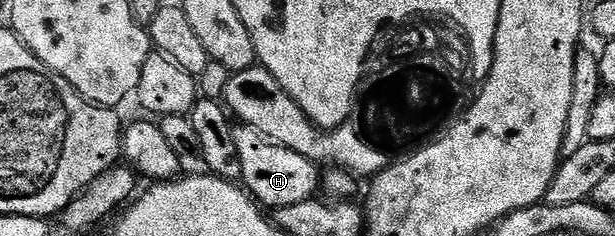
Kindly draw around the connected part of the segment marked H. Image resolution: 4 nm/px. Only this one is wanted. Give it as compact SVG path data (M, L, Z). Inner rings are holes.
M239 126L234 129L237 154L240 156L242 183L245 185L248 193L264 209L274 210L276 208L284 208L285 206L297 206L299 202L305 202L312 199L320 191L321 188L321 172L315 169L315 164L311 160L306 160L302 151L294 148L286 148L283 145L274 144L266 137L259 135L257 129L246 126Z

